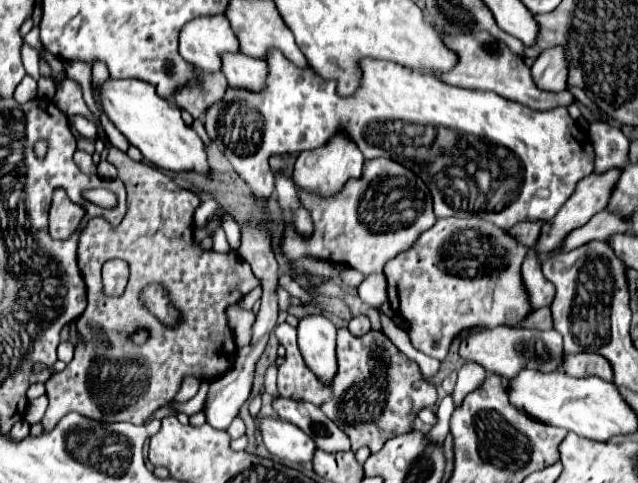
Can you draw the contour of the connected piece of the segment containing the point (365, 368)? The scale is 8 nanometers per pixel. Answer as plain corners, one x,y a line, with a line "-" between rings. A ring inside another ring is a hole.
279,324
275,328
275,336
279,344
285,346
285,362
279,366
279,376
277,376
277,388
281,398
289,398
295,402
311,402
315,404
329,420
333,420
351,440
353,452
357,452
361,446
367,446
371,454
379,452
387,440
399,434
407,434
413,430
413,418
417,416
419,410
431,408
435,405
438,394
437,388
425,380
421,368
417,362
409,360
397,346
381,332
381,330
369,330
369,334
355,336
349,334
349,328
341,328
337,334
337,372
329,384
323,384
303,362
303,356
297,348
297,332
289,324

